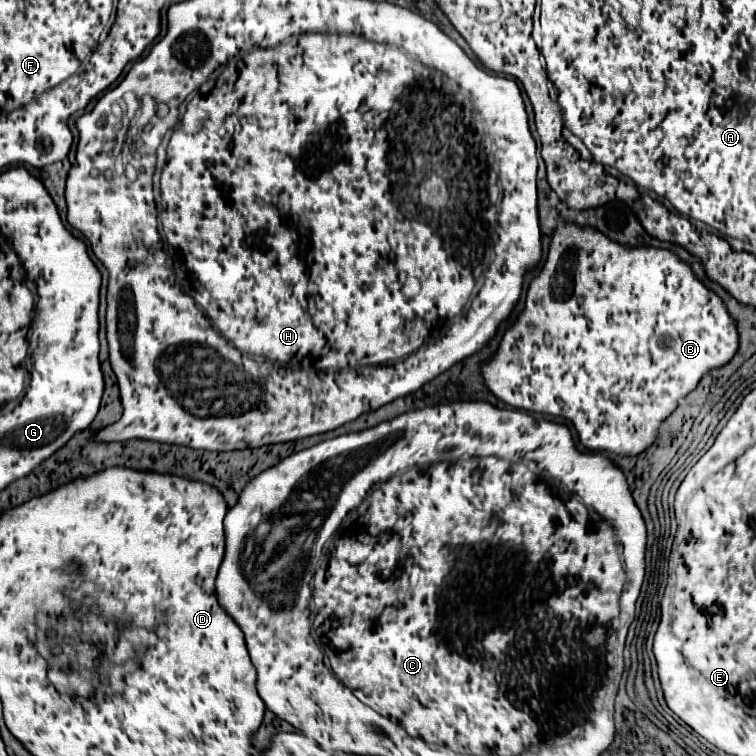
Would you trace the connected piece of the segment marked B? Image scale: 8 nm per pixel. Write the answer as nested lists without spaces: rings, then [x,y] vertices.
[[[563,223],[553,233],[549,257],[547,257],[541,273],[531,281],[531,285],[527,289],[527,307],[523,309],[519,319],[505,331],[503,341],[499,345],[499,351],[493,355],[491,361],[487,361],[481,367],[481,373],[483,373],[485,385],[489,387],[489,391],[495,393],[505,403],[509,403],[517,409],[523,409],[523,411],[545,413],[545,415],[553,415],[553,417],[561,417],[561,419],[571,421],[571,425],[579,433],[581,443],[587,449],[611,451],[615,455],[637,455],[653,443],[661,421],[667,419],[671,415],[671,411],[675,411],[679,399],[685,397],[689,391],[693,391],[695,385],[699,383],[699,379],[709,369],[725,365],[731,359],[731,355],[735,355],[737,345],[739,345],[737,327],[735,327],[731,315],[727,313],[723,301],[713,291],[709,291],[693,275],[693,271],[685,263],[679,261],[677,255],[669,253],[667,249],[653,249],[653,247],[627,249],[615,241],[609,241],[597,229]]]

